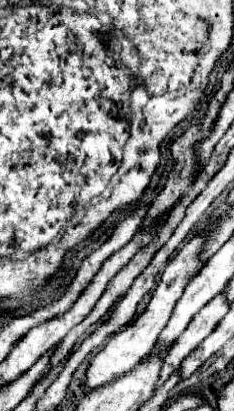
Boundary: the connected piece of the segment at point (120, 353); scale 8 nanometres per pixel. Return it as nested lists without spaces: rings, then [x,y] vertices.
[[[202,235],[192,237],[178,253],[176,257],[166,265],[160,283],[146,307],[146,311],[142,315],[136,317],[136,321],[130,323],[130,327],[122,329],[120,333],[116,333],[108,345],[96,353],[90,361],[90,367],[86,371],[86,389],[96,389],[100,385],[106,385],[114,379],[118,379],[120,375],[124,375],[126,371],[134,369],[152,349],[154,343],[158,341],[158,335],[162,333],[162,327],[166,327],[166,319],[170,319],[170,311],[174,311],[174,303],[178,303],[178,299],[182,297],[182,291],[186,289],[186,283],[190,283],[190,279],[194,279],[194,275],[198,275],[198,271],[202,271],[202,243],[206,243],[206,239],[202,239]]]

